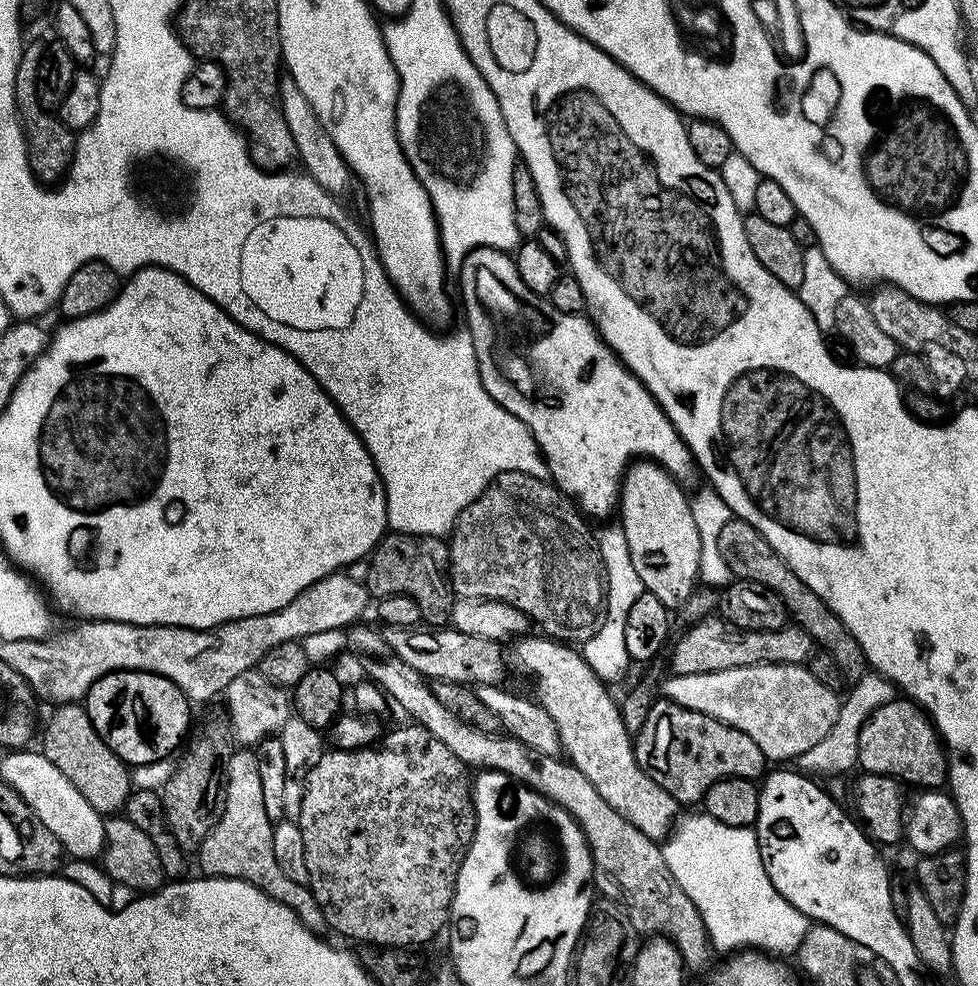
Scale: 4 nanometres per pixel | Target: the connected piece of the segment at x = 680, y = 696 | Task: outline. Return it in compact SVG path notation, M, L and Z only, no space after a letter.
M759 664L710 674L669 675L667 679L662 684L667 699L718 718L742 730L742 734L750 734L769 761L792 762L806 750L818 746L830 734L830 726L834 726L840 712L837 693L818 682L807 667L798 664Z

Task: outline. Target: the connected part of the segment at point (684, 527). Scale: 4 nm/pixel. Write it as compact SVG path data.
M639 459L628 466L627 472L620 486L620 498L618 501L618 527L626 534L626 546L630 550L630 562L634 562L634 570L638 573L638 578L642 582L645 592L654 594L654 598L658 598L658 602L665 604L670 610L680 608L691 594L698 587L700 580L700 555L702 554L702 542L698 538L698 526L696 525L696 515L692 512L692 501L689 493L684 493L681 481L676 480L670 475L661 464L656 464L653 460Z

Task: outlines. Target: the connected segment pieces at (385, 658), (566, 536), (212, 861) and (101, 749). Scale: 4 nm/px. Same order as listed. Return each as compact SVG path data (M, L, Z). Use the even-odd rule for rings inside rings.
M364 622L357 623L347 629L347 647L352 652L363 657L364 671L367 679L376 684L387 696L389 701L398 702L405 710L409 721L422 725L438 742L442 742L450 749L450 754L458 758L465 766L472 770L483 770L485 772L501 772L506 774L511 780L516 780L519 784L524 784L528 788L541 792L544 797L557 804L562 810L566 810L578 822L580 829L584 831L584 837L588 843L588 849L592 855L592 878L594 888L597 893L605 900L613 900L626 915L630 918L630 926L641 937L664 936L667 940L672 940L674 946L684 959L685 969L704 968L708 964L708 952L710 953L710 941L708 931L702 922L702 914L698 914L698 906L690 902L686 890L678 886L674 874L670 874L670 866L666 866L664 849L657 841L646 838L638 826L630 826L598 790L594 790L594 782L582 774L582 770L575 768L567 759L559 755L551 756L542 750L534 750L534 746L526 746L526 742L515 740L513 736L507 734L493 734L483 732L474 726L466 726L466 722L454 718L438 698L434 698L432 685L414 666L406 666L402 658L389 654L388 643L385 642L383 635L379 631L375 632L372 628L367 628Z
M499 472L495 478L486 486L486 490L470 506L466 506L460 512L460 516L452 525L448 546L448 570L447 577L450 587L461 600L497 600L503 604L514 606L524 616L535 618L539 614L540 608L548 611L548 616L552 620L560 623L560 628L564 632L569 632L572 636L587 638L595 634L600 629L600 623L604 621L606 611L606 585L604 583L604 563L600 560L600 545L594 532L588 529L589 521L578 511L575 503L568 500L552 485L548 480L539 480L529 474L529 472Z
M236 750L225 772L225 809L221 820L201 842L198 851L201 873L204 876L221 876L231 880L245 880L250 886L262 889L271 900L282 902L317 934L325 931L324 915L307 884L294 882L278 866L274 855L274 821L266 814L262 803L262 781L258 775L258 758L255 751Z
M83 703L62 704L51 710L52 717L44 728L44 756L50 758L50 762L54 762L54 766L66 774L66 778L70 778L74 790L78 790L78 794L82 794L82 798L86 798L94 810L101 814L119 813L134 790L129 765L120 760L118 754L106 746L106 742L102 742Z

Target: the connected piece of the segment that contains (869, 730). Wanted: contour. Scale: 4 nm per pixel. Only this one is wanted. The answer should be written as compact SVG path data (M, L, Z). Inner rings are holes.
M897 698L886 702L886 706L878 706L874 714L862 726L858 734L857 765L864 772L873 772L879 776L892 776L905 785L913 784L916 790L940 790L945 787L948 779L948 757L940 736L936 733L932 719L919 704L907 698Z

